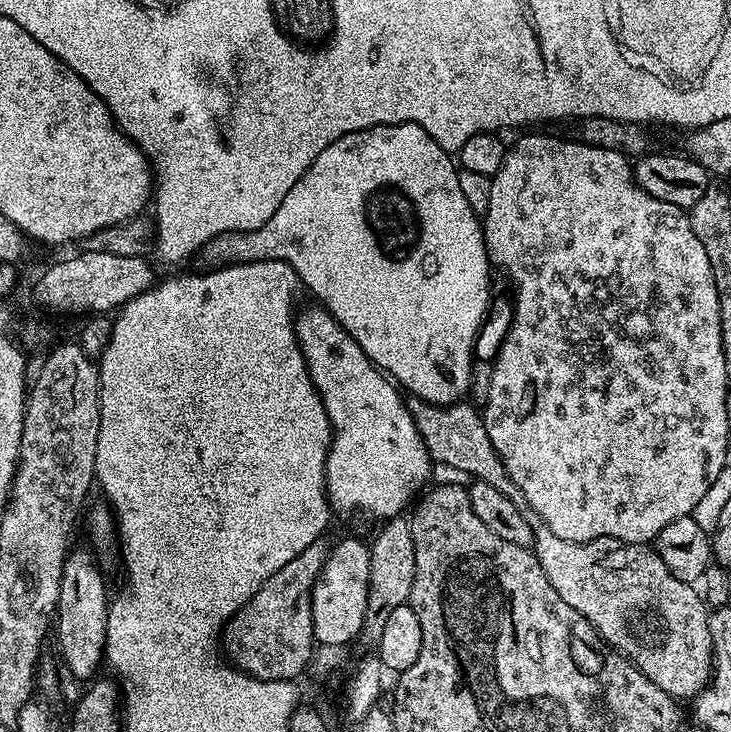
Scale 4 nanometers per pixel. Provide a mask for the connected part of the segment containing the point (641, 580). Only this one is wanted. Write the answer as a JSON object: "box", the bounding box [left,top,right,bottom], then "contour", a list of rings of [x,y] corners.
{"box":[532,523,714,698],"contour":[[[537,523],[532,530],[534,551],[550,586],[562,594],[562,602],[574,606],[582,618],[594,626],[594,630],[617,652],[636,665],[654,686],[662,686],[666,694],[677,698],[695,698],[709,687],[714,675],[712,639],[708,626],[710,608],[696,593],[695,587],[680,581],[667,568],[655,547],[628,544],[603,536],[585,544],[558,538],[546,525]]]}

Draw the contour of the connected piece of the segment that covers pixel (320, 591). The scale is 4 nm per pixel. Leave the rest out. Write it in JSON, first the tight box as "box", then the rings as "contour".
{"box":[312,536,370,646],"contour":[[[348,536],[340,545],[333,547],[328,553],[328,560],[316,585],[312,587],[312,635],[321,645],[346,646],[353,637],[360,633],[360,627],[364,624],[366,612],[366,598],[368,597],[368,583],[370,582],[370,548],[367,543]]]}

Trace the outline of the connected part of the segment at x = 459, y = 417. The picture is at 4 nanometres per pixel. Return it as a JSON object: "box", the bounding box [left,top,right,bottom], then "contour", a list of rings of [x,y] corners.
{"box":[410,399,521,502],"contour":[[[413,399],[410,411],[412,421],[416,423],[420,437],[424,439],[424,445],[428,448],[428,454],[433,461],[456,466],[458,469],[464,470],[472,480],[490,482],[490,486],[494,486],[494,490],[502,490],[502,494],[506,494],[506,498],[515,502],[519,501],[521,499],[520,491],[508,476],[501,453],[486,430],[483,415],[477,409],[475,412],[471,406],[473,407],[468,402],[441,406],[428,404],[425,400]]]}

